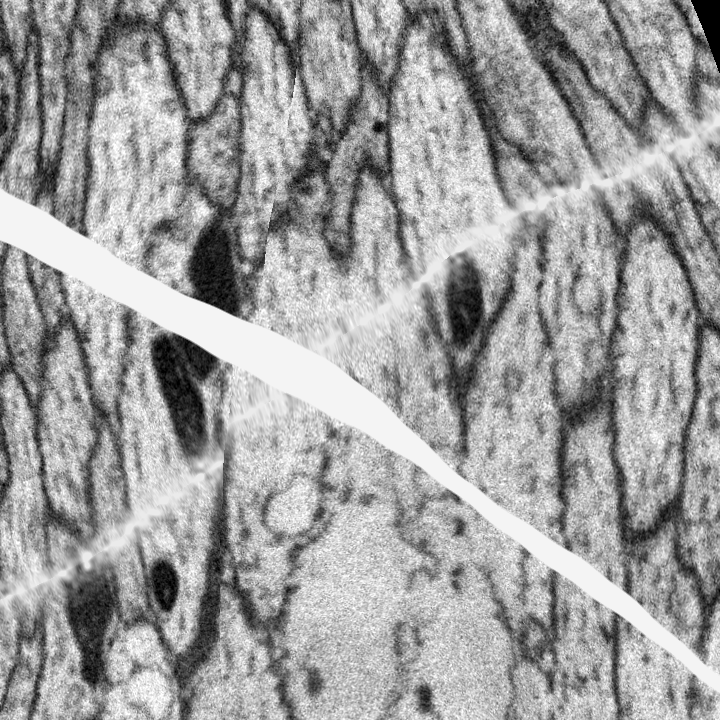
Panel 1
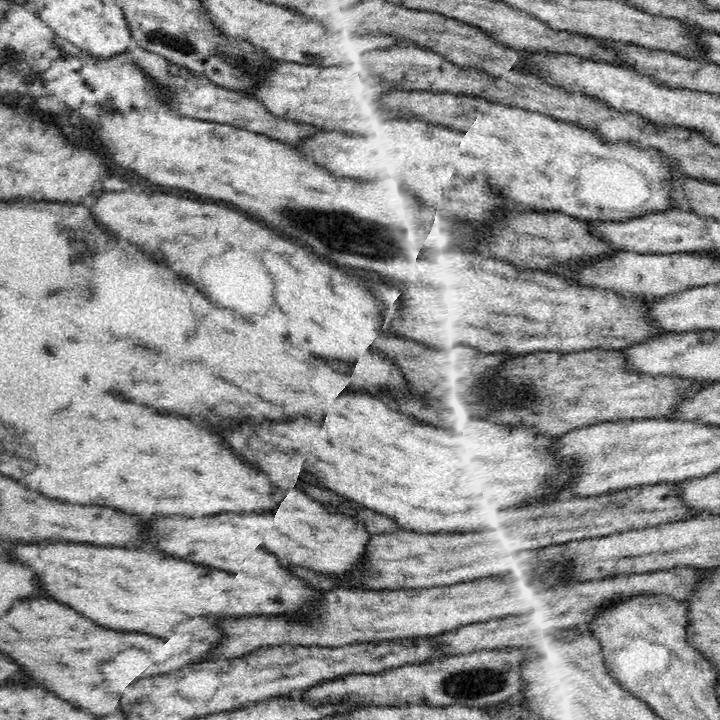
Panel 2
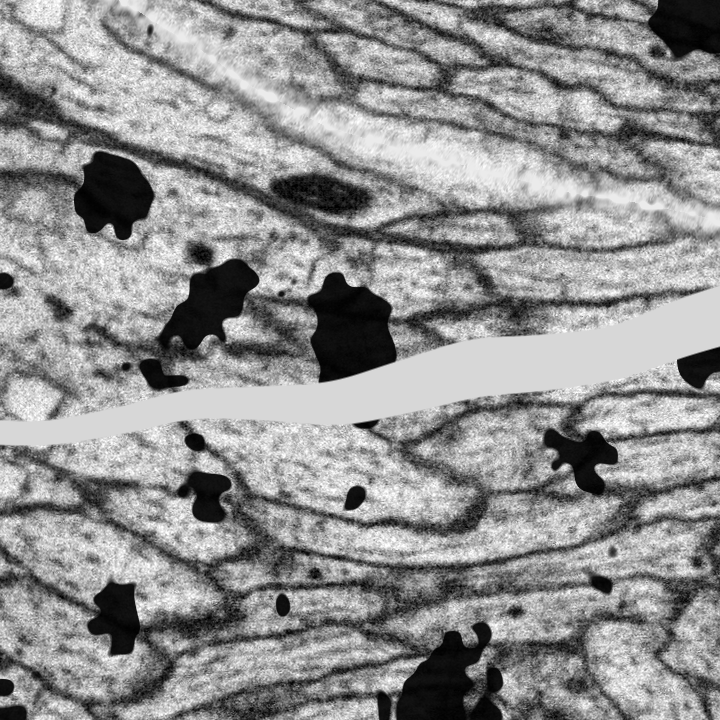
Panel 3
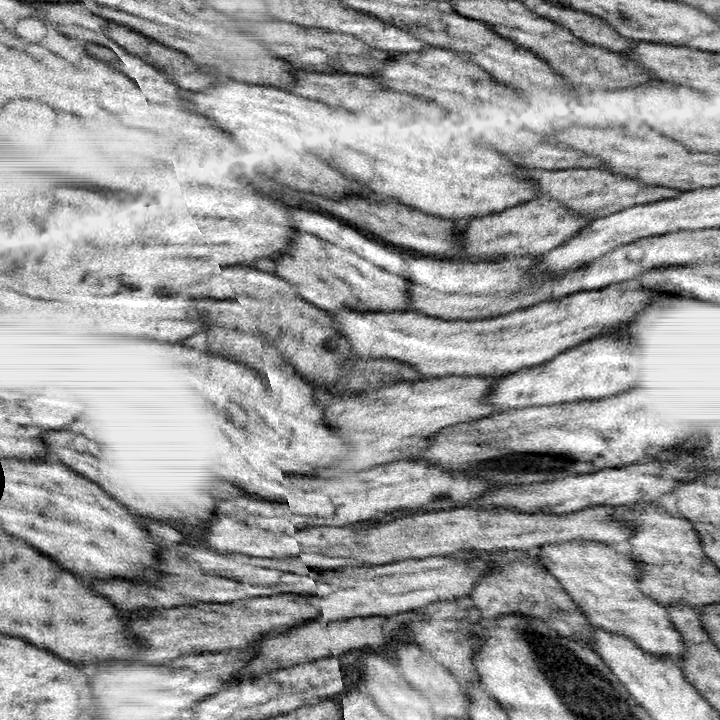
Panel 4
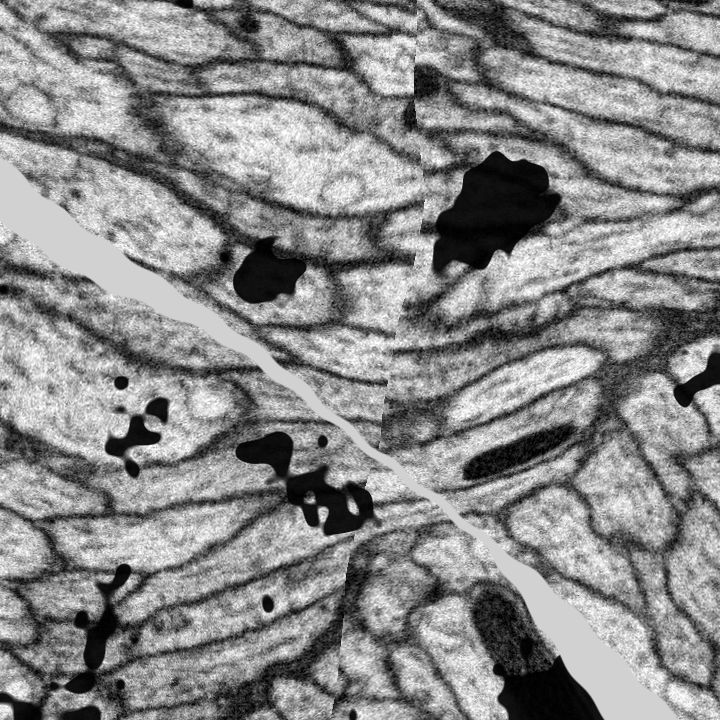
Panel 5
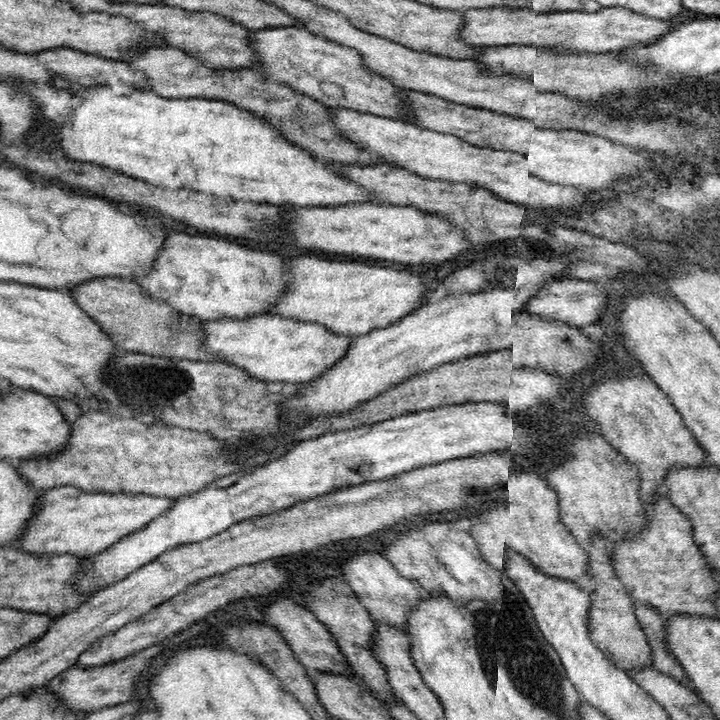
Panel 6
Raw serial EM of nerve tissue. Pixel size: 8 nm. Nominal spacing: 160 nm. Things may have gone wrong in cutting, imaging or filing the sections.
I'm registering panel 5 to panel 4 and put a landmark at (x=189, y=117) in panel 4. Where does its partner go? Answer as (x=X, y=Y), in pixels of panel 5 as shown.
(x=220, y=139)

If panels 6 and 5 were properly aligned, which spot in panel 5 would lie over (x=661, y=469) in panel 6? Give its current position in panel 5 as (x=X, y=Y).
(x=638, y=421)

